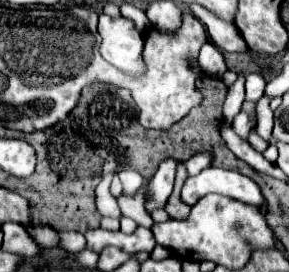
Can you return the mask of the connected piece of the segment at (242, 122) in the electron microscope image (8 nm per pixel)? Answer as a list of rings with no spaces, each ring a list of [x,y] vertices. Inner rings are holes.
[[[238,113],[236,115],[236,119],[234,119],[234,123],[232,123],[232,129],[236,131],[236,135],[240,137],[240,139],[246,139],[248,137],[248,131],[252,129],[252,121],[250,121],[250,117],[246,117],[246,113]]]

